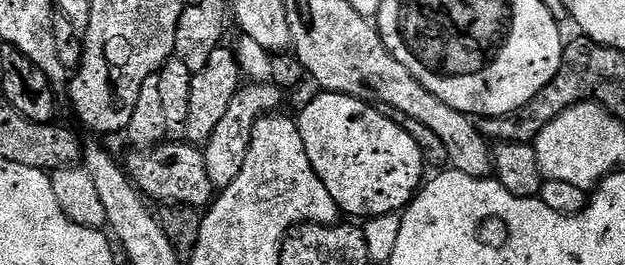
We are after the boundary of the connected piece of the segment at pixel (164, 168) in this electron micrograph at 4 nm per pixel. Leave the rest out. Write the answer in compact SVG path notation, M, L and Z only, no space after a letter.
M169 141L148 151L133 151L129 165L127 161L127 172L142 194L149 199L154 197L157 203L205 207L215 197L211 179L207 179L205 154L198 146L188 143Z

